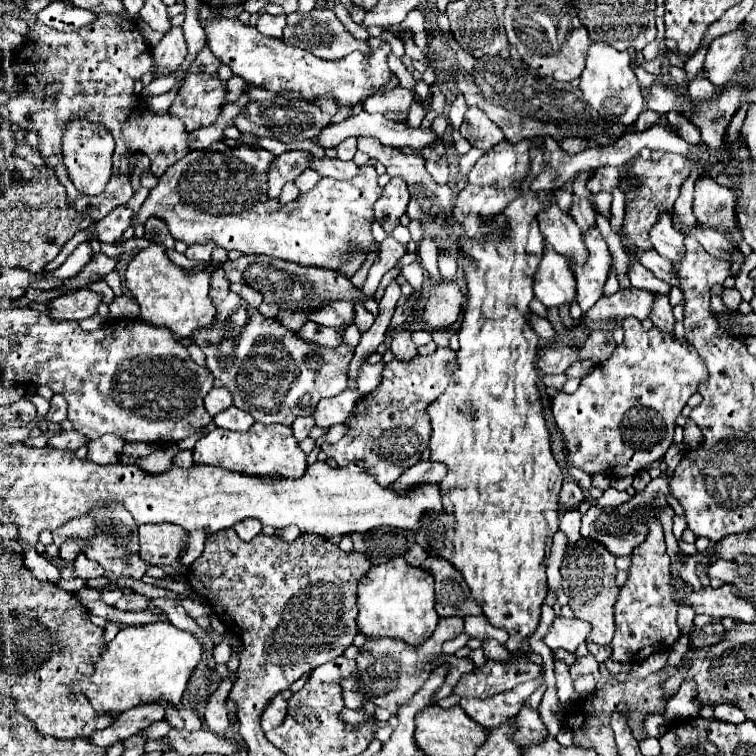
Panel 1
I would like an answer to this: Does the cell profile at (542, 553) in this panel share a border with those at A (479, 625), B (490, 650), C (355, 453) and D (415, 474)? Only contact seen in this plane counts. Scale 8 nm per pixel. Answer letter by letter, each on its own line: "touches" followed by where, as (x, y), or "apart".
A: touches (497, 627)
B: touches (507, 650)
C: touches (438, 397)
D: touches (445, 468)

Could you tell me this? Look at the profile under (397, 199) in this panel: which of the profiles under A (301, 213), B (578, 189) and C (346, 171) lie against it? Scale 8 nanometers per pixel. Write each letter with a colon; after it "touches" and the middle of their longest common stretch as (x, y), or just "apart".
A: touches (375, 202)
B: apart
C: apart

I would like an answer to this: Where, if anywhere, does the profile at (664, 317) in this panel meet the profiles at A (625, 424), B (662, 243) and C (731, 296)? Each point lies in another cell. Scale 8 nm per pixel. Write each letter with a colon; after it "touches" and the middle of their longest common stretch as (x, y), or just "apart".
A: touches (662, 329)
B: apart
C: apart

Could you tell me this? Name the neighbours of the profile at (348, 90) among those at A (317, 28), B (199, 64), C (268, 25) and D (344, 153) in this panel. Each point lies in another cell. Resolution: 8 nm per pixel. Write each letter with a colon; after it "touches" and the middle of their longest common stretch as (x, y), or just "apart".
A: touches (325, 58)
B: touches (214, 54)
C: touches (265, 34)
D: apart

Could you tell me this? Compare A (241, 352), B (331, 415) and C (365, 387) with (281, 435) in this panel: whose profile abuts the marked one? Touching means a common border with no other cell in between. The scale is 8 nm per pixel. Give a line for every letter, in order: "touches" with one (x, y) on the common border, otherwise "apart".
A: touches (273, 423)
B: apart
C: apart

